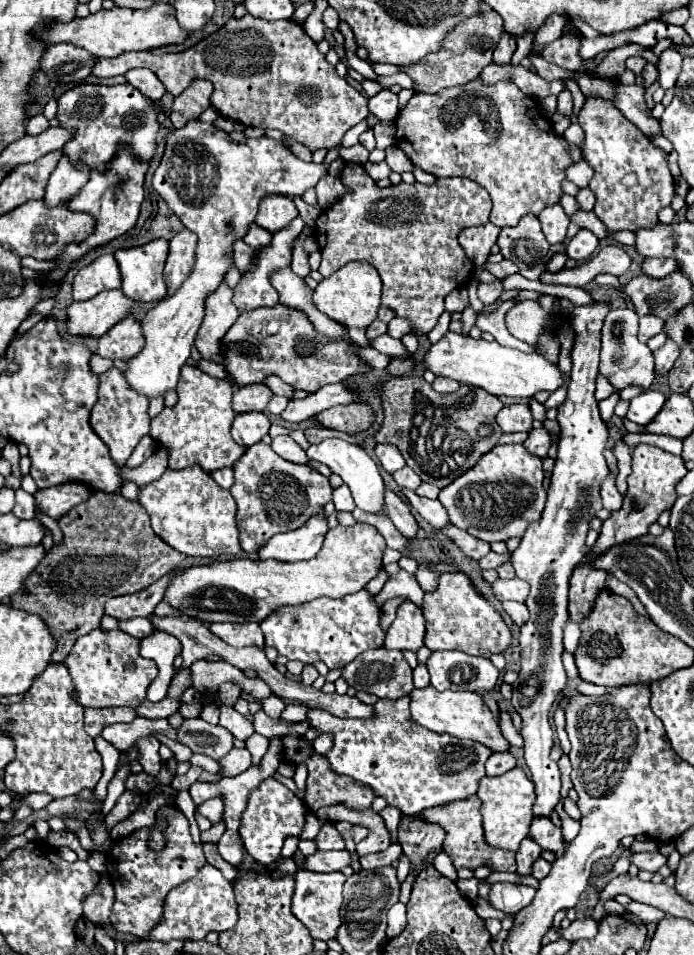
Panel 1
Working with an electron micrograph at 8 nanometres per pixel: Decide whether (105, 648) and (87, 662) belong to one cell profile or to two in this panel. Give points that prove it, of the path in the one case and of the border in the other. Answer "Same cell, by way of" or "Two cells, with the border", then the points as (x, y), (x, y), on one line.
Same cell, by way of (90, 660)

